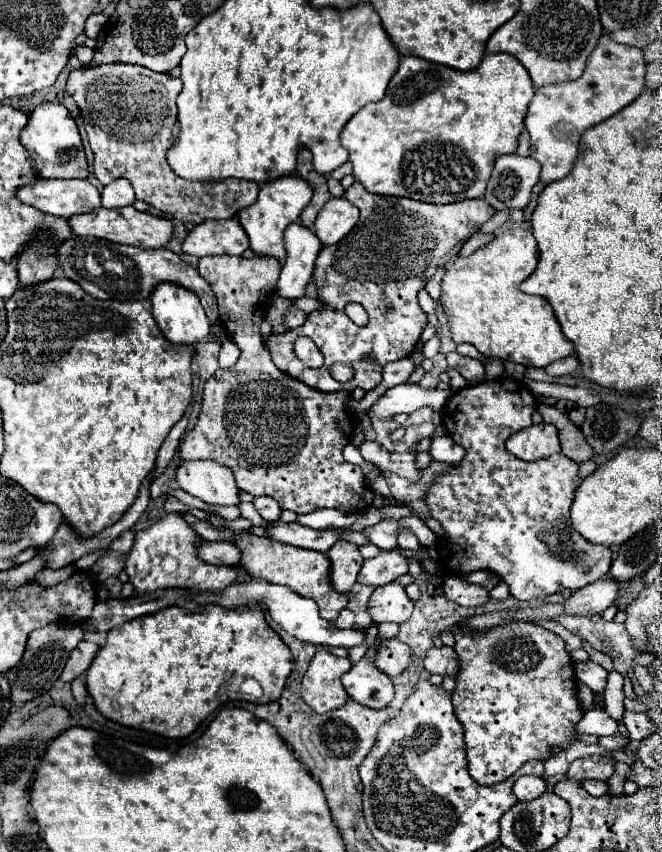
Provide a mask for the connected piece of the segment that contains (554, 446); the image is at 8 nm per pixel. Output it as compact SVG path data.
M539 423L539 425L531 425L527 429L521 429L519 433L511 435L507 441L507 451L525 461L549 457L549 455L557 453L559 449L561 447L559 447L559 439L557 439L557 429L547 423Z

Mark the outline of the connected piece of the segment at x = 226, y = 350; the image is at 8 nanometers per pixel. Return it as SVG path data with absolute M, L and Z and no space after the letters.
M227 341L227 345L221 347L221 353L219 353L219 367L221 369L231 369L239 359L239 349L233 341Z

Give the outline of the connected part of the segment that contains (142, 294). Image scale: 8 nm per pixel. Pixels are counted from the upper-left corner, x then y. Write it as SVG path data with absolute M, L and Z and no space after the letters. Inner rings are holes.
M69 237L59 245L59 261L63 267L65 277L79 283L89 295L95 299L119 299L119 301L131 301L131 299L147 299L157 283L169 281L183 285L185 289L191 289L199 295L201 305L209 317L211 323L219 321L217 301L209 287L209 283L197 273L195 267L187 265L177 253L161 247L161 249L141 249L133 245L119 245L105 239L95 237Z

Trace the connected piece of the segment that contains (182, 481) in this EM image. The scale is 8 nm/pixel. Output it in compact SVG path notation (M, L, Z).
M183 461L177 469L177 485L193 497L215 505L237 505L239 489L231 469L215 461Z

